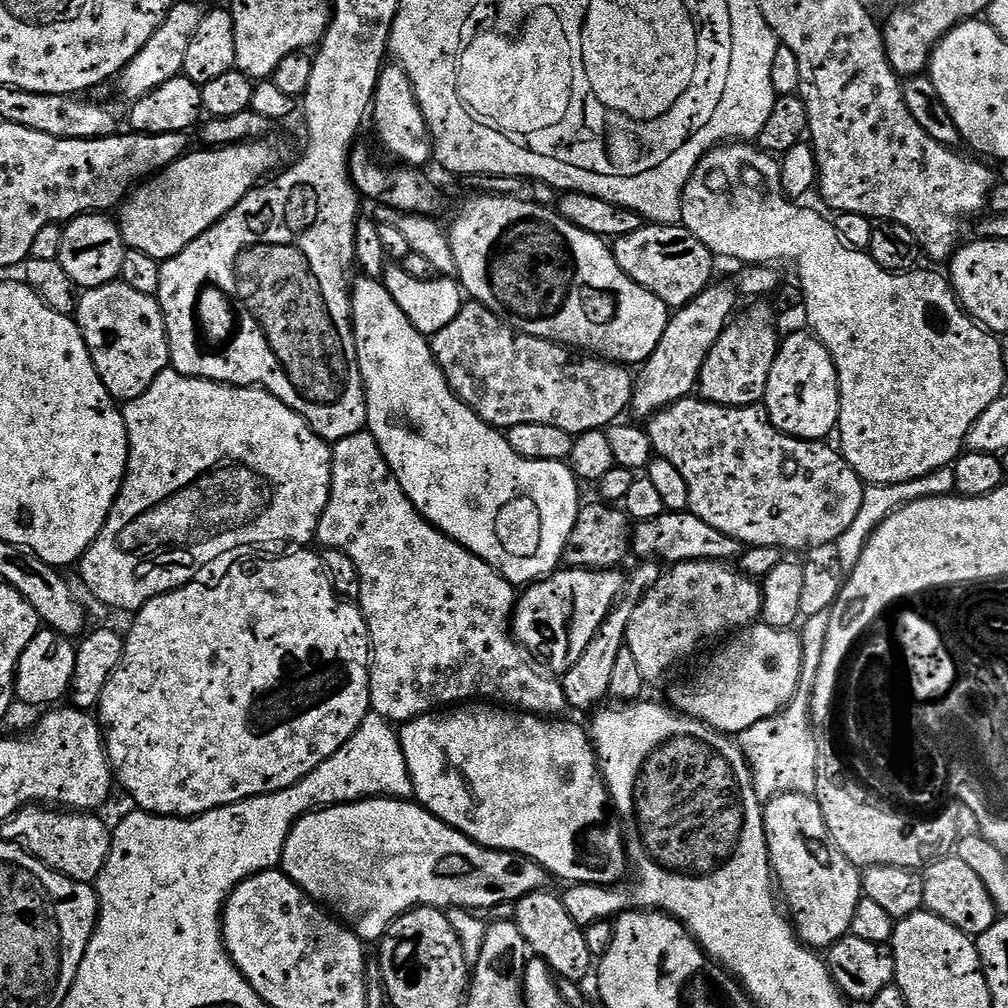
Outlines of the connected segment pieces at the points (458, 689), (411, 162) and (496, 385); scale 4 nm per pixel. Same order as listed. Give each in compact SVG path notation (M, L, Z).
M365 430L358 434L350 434L350 438L342 438L332 444L332 485L330 486L330 498L326 502L326 510L318 522L315 543L321 549L333 548L346 554L357 566L361 576L362 611L364 621L368 627L368 633L372 639L372 681L370 682L370 698L372 699L371 711L376 712L382 718L386 718L393 725L403 726L410 720L416 720L420 716L435 713L437 710L447 709L449 706L460 706L465 702L495 702L500 706L518 706L519 711L533 716L556 718L560 711L569 707L566 702L563 683L551 675L543 676L512 635L510 621L512 610L516 607L518 592L514 585L506 577L500 575L486 563L478 558L470 550L466 550L458 542L454 542L444 532L439 532L430 521L406 498L402 486L398 486L398 478L390 470L382 450L378 450L378 442L374 442L371 432Z
M388 66L380 73L370 116L373 121L376 119L376 136L380 139L381 146L396 159L393 161L404 166L424 166L427 160L433 159L432 141L428 135L426 118L418 106L406 70L399 66Z
M469 299L462 306L462 310L458 310L458 318L454 318L454 322L450 322L450 326L438 330L435 336L431 337L430 343L434 358L438 362L452 393L466 406L470 406L470 410L474 410L474 414L478 414L478 418L485 420L492 428L507 430L514 426L526 426L526 422L538 422L545 426L558 426L558 430L566 430L573 434L599 432L617 423L623 417L620 415L629 411L632 402L634 376L633 373L628 373L631 371L625 365L610 360L602 360L591 354L581 354L563 344L555 344L553 340L543 340L542 338L528 336L525 332L517 332L515 328L510 327L507 320L499 320L489 308L482 306L473 299Z

